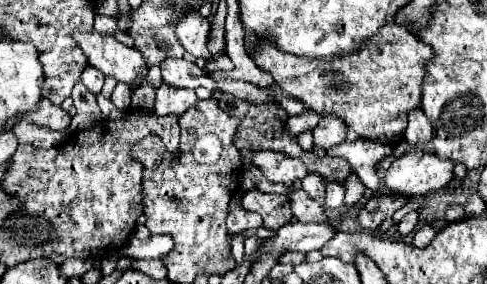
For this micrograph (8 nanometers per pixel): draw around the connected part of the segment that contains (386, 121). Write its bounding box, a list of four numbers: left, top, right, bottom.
[255,17,431,143]

